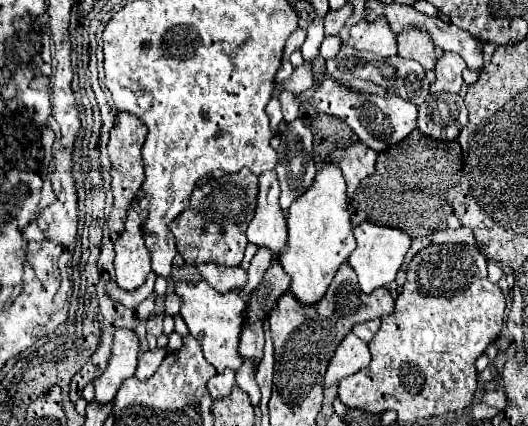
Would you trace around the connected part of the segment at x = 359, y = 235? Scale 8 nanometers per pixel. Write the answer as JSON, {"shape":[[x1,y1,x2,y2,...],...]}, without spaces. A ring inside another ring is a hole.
{"shape":[[361,223,353,231,355,231,357,247,349,255,349,263,357,273,361,291,371,293,377,287,385,287,387,283,395,281,395,275,403,263,403,257,411,247,411,237,405,231,399,231,395,227,383,227,383,225,373,225,373,223]]}

